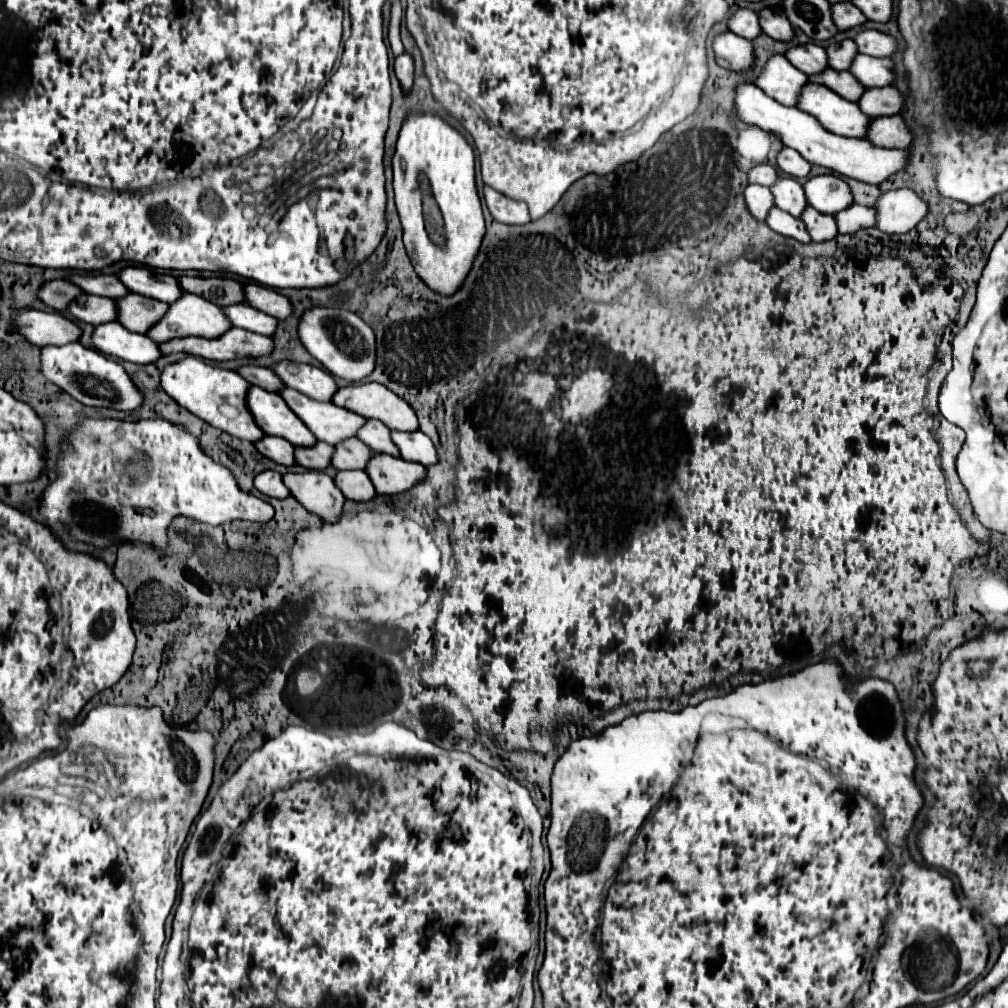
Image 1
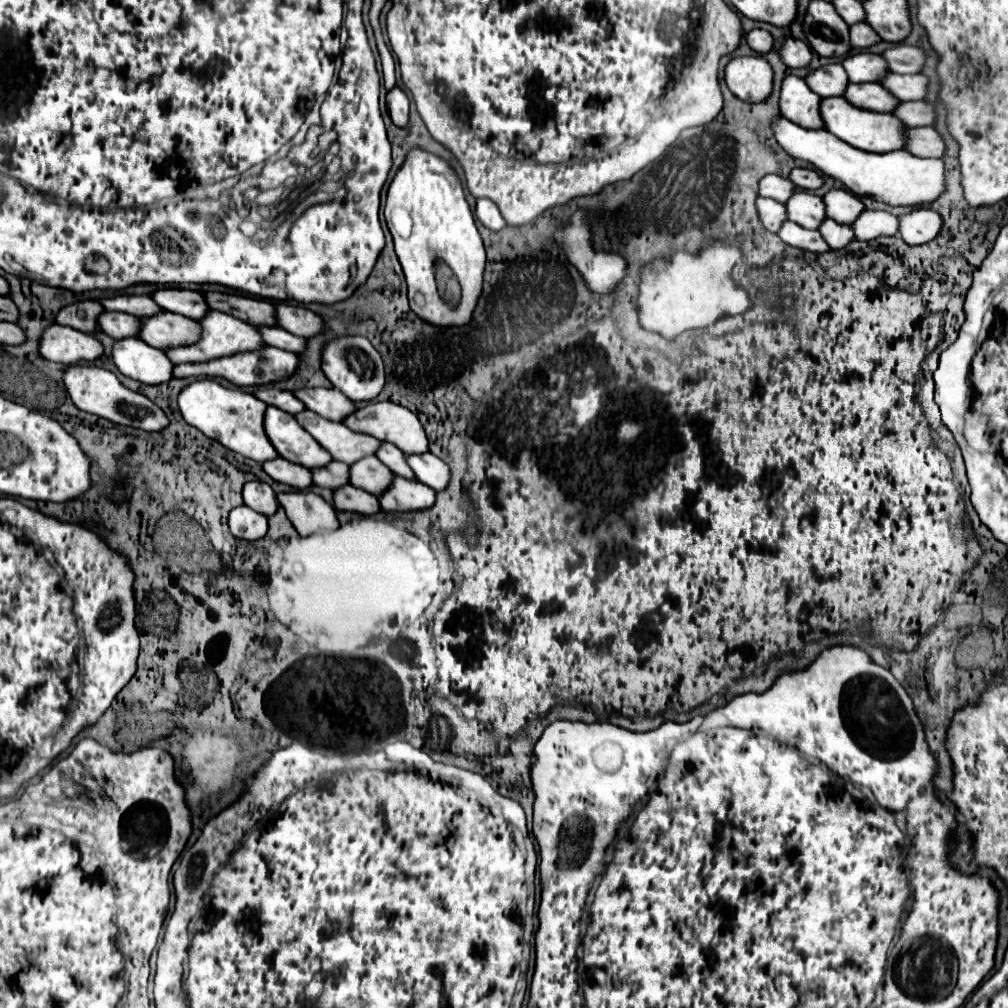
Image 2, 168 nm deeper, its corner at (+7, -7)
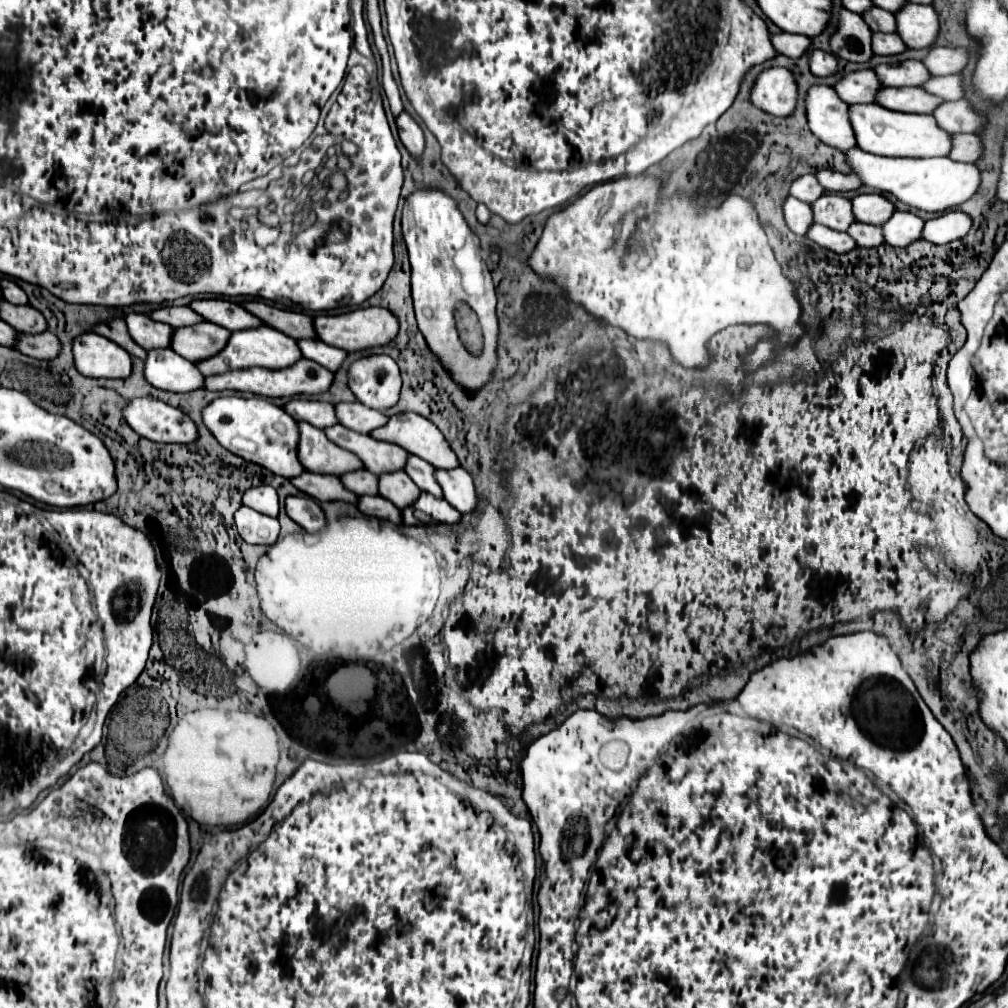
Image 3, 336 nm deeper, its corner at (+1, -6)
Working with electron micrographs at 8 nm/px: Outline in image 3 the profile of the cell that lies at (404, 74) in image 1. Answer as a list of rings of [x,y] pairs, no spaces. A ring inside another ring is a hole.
[[[402,112],[398,116],[396,126],[398,126],[400,142],[406,146],[406,150],[410,152],[410,156],[422,158],[422,152],[424,152],[424,134],[422,134],[422,128],[406,112]]]

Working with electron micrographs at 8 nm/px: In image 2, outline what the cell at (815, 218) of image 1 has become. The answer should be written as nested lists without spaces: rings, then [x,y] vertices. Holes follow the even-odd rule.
[[[824,219],[818,227],[818,233],[824,237],[824,241],[830,245],[830,249],[842,249],[854,239],[850,225],[840,225],[832,219]]]

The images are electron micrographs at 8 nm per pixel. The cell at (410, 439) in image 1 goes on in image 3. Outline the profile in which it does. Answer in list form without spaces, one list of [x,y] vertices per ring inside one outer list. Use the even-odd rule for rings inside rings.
[[[436,470],[438,484],[444,490],[446,502],[450,502],[460,514],[472,514],[478,510],[480,498],[476,494],[472,476],[464,470]]]

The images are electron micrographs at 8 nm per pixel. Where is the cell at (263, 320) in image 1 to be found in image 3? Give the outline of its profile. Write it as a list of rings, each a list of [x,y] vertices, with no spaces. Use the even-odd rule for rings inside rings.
[[[298,340],[298,346],[300,346],[304,358],[322,364],[330,372],[340,370],[340,366],[344,364],[344,360],[348,356],[348,352],[344,352],[340,348],[334,348],[326,342],[322,342],[322,340]]]

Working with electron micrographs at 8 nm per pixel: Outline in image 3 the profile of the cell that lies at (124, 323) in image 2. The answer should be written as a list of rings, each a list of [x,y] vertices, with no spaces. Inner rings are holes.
[[[130,314],[126,316],[126,324],[130,336],[144,348],[144,350],[158,350],[170,348],[174,328],[162,322],[156,322],[144,314]]]

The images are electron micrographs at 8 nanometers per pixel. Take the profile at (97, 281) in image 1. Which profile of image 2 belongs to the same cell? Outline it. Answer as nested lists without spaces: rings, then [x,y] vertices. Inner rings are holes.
[[[116,295],[116,297],[104,297],[100,299],[102,307],[108,311],[126,311],[132,315],[152,315],[156,311],[162,311],[150,297],[146,295]]]

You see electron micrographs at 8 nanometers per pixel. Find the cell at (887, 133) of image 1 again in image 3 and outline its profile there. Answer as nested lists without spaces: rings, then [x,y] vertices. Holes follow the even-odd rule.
[[[954,134],[954,150],[950,152],[952,160],[958,162],[976,162],[982,156],[982,140],[976,134]]]

